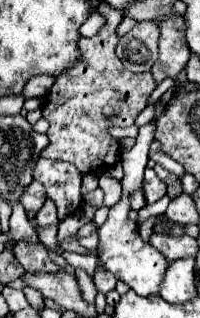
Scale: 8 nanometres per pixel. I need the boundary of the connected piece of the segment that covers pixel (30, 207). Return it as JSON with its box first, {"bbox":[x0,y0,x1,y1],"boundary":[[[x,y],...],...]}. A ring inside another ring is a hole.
{"bbox":[21,181,45,211],"boundary":[[[33,181],[21,195],[21,205],[25,207],[25,211],[39,211],[41,205],[45,203],[45,187],[41,187],[39,181]]]}

